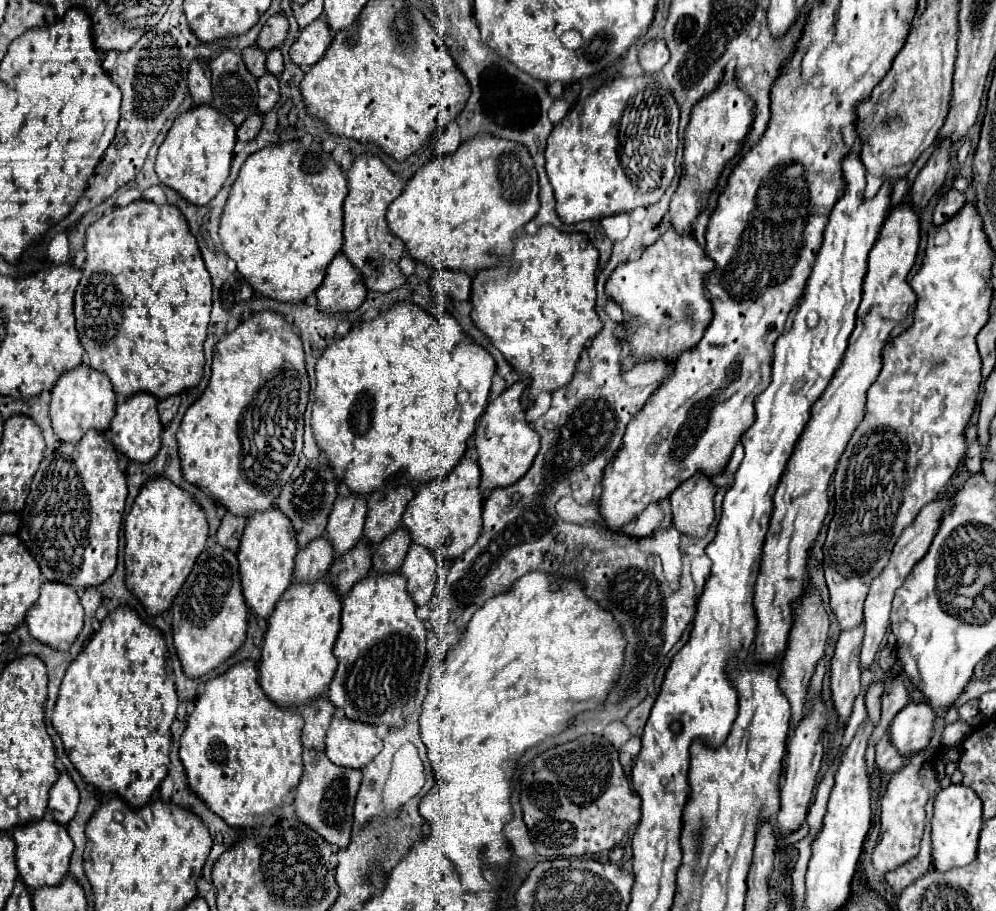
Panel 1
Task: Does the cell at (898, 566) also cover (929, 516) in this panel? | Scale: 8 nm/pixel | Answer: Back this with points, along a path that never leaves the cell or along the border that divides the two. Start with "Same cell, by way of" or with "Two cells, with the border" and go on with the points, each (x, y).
Same cell, by way of (922, 536)

